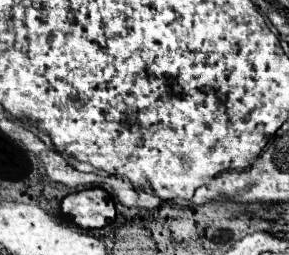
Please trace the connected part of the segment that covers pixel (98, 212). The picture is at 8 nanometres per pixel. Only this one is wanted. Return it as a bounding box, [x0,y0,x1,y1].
[62,188,116,230]

